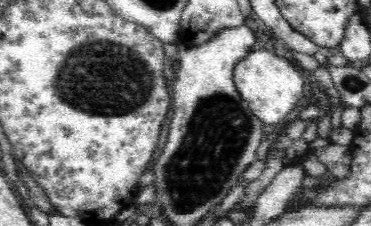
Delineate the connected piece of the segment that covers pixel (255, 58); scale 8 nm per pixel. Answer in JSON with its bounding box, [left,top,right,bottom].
[233,45,305,129]

